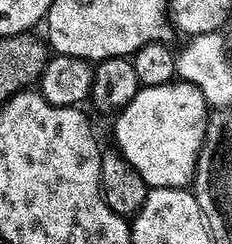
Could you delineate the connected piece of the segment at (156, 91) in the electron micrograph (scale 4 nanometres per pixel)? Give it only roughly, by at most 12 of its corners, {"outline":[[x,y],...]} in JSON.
{"outline":[[178,79],[114,114],[114,148],[153,189],[194,182],[205,95]]}

